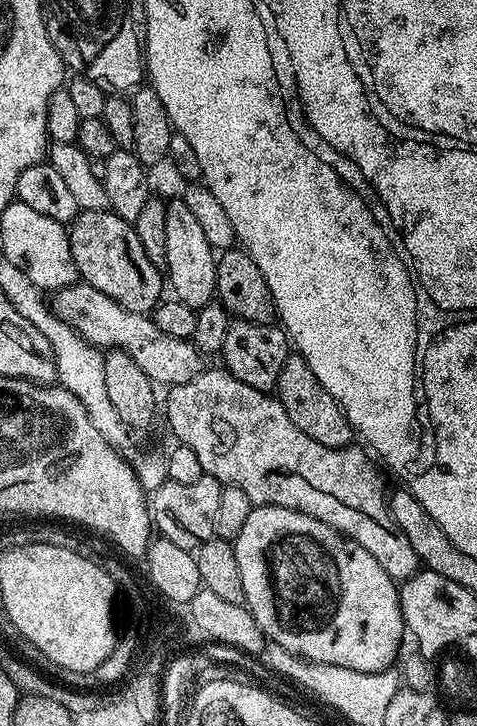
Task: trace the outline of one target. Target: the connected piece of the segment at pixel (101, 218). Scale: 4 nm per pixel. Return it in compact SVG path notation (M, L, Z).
M81 211L68 228L68 237L70 254L74 254L74 266L83 283L94 286L94 290L102 290L106 298L114 298L118 306L131 312L148 314L160 303L166 292L165 277L161 269L146 258L135 227L117 212Z

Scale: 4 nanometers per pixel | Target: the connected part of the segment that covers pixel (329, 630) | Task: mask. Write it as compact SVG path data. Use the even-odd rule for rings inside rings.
M256 506L253 507L250 518L246 518L246 523L242 526L242 534L238 534L234 547L238 558L238 574L242 578L244 604L252 613L256 625L271 643L282 646L286 651L293 652L295 656L300 656L303 660L313 664L342 666L359 672L387 672L397 663L398 657L401 655L400 643L406 640L404 615L400 605L400 589L397 581L392 580L390 574L386 574L386 570L382 570L382 566L378 566L378 561L370 554L366 554L366 550L362 550L362 546L358 546L358 542L348 539L330 526L301 512L271 506Z

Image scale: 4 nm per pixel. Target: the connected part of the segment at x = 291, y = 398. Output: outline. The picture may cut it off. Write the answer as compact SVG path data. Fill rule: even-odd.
M290 354L286 358L282 372L278 374L274 395L286 410L286 414L290 414L290 422L294 422L294 426L298 426L298 430L302 430L302 434L310 434L310 438L314 438L314 442L322 442L322 446L327 448L347 448L353 443L354 433L346 414L338 406L336 399L321 386L318 378L314 378L314 370L310 370L310 366L298 354Z

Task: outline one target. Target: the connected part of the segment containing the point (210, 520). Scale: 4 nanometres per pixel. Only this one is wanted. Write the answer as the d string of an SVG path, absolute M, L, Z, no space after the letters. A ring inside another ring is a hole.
M212 476L198 478L198 482L183 483L164 480L151 489L149 511L155 531L179 548L195 550L216 536L214 522L218 518L218 501L222 499L222 485Z

